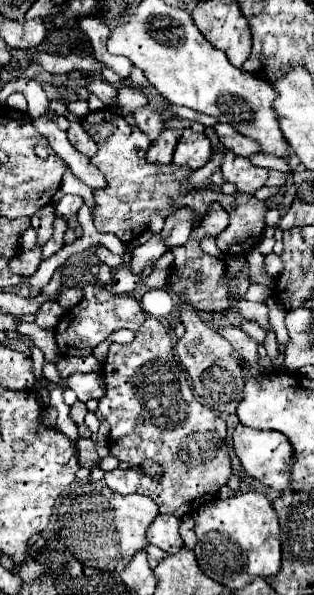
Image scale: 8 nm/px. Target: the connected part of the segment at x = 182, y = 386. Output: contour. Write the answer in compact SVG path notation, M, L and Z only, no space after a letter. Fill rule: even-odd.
M146 317L132 343L110 343L106 361L102 365L102 375L106 381L106 393L98 401L98 411L110 423L110 455L122 463L130 463L134 469L148 459L164 467L162 481L156 483L156 491L150 495L160 507L160 513L182 517L194 507L198 509L200 505L216 499L218 489L226 485L232 475L230 457L226 451L226 423L214 411L200 405L192 395L186 373L176 361L168 329L158 319Z

